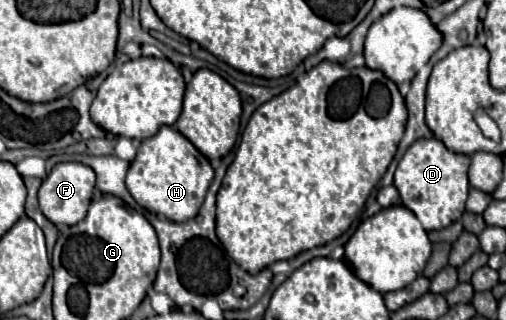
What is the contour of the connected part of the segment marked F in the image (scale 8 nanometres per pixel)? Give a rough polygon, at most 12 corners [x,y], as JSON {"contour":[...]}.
{"contour":[[57,164],[39,188],[49,222],[75,226],[87,214],[95,174]]}

